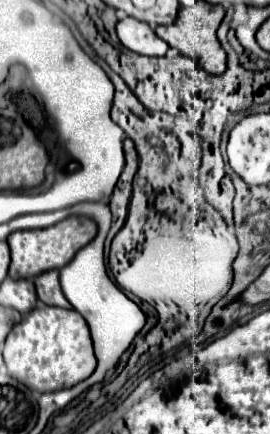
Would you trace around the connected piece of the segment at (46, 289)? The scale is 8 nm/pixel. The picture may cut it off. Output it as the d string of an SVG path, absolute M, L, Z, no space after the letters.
M58 270L44 272L34 278L38 298L48 306L60 306L60 308L72 308L70 302L64 298L60 282L58 282Z

